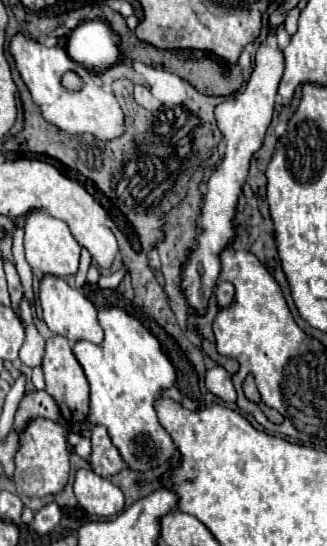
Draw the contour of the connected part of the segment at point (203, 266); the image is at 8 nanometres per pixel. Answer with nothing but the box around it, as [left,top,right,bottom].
[183,31,283,313]

